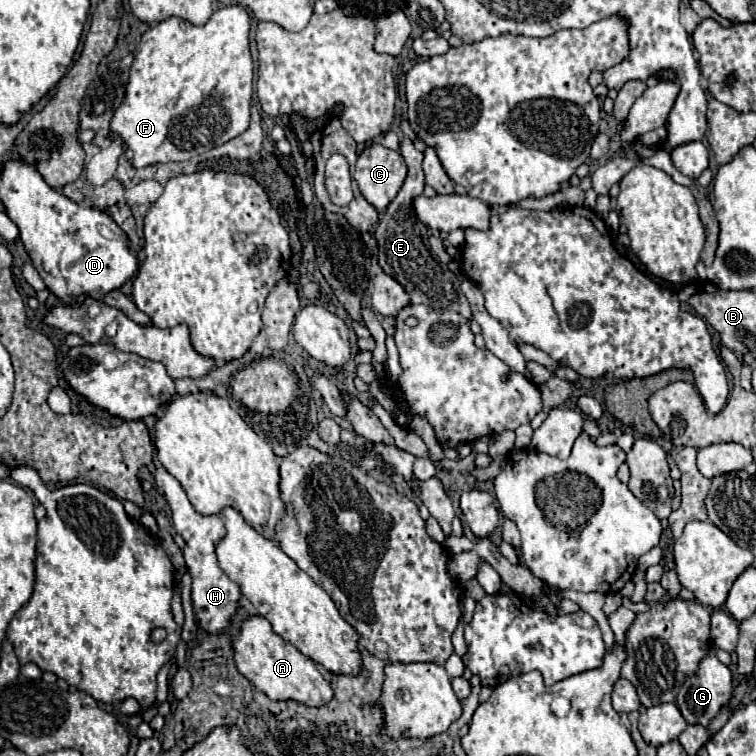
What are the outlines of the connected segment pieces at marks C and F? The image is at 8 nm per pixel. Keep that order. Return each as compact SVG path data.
M373 142L359 154L353 178L367 202L383 212L401 190L405 174L407 170L401 154Z
M239 4L221 6L205 26L195 26L183 18L171 16L153 24L139 42L125 100L111 120L111 136L125 142L133 152L131 162L137 168L157 162L183 162L221 146L249 128L249 106L253 96L253 58L249 52L251 18Z

